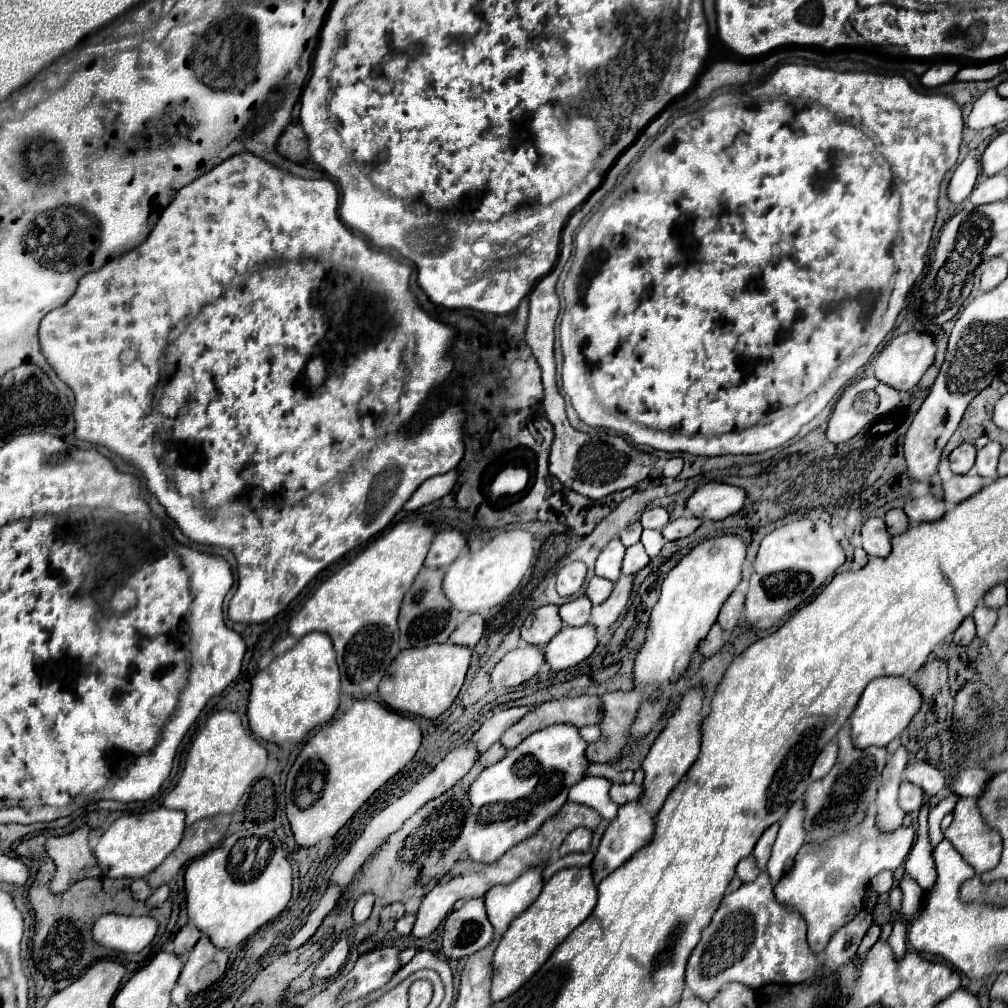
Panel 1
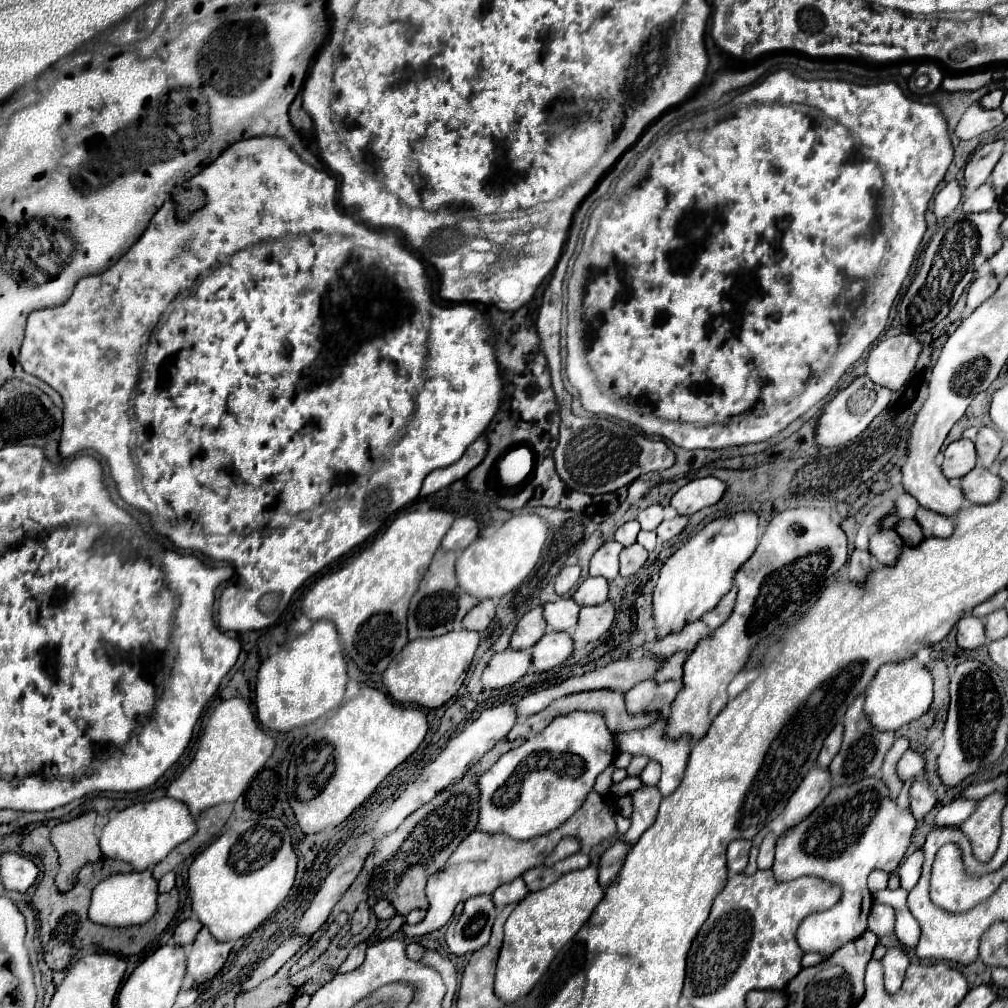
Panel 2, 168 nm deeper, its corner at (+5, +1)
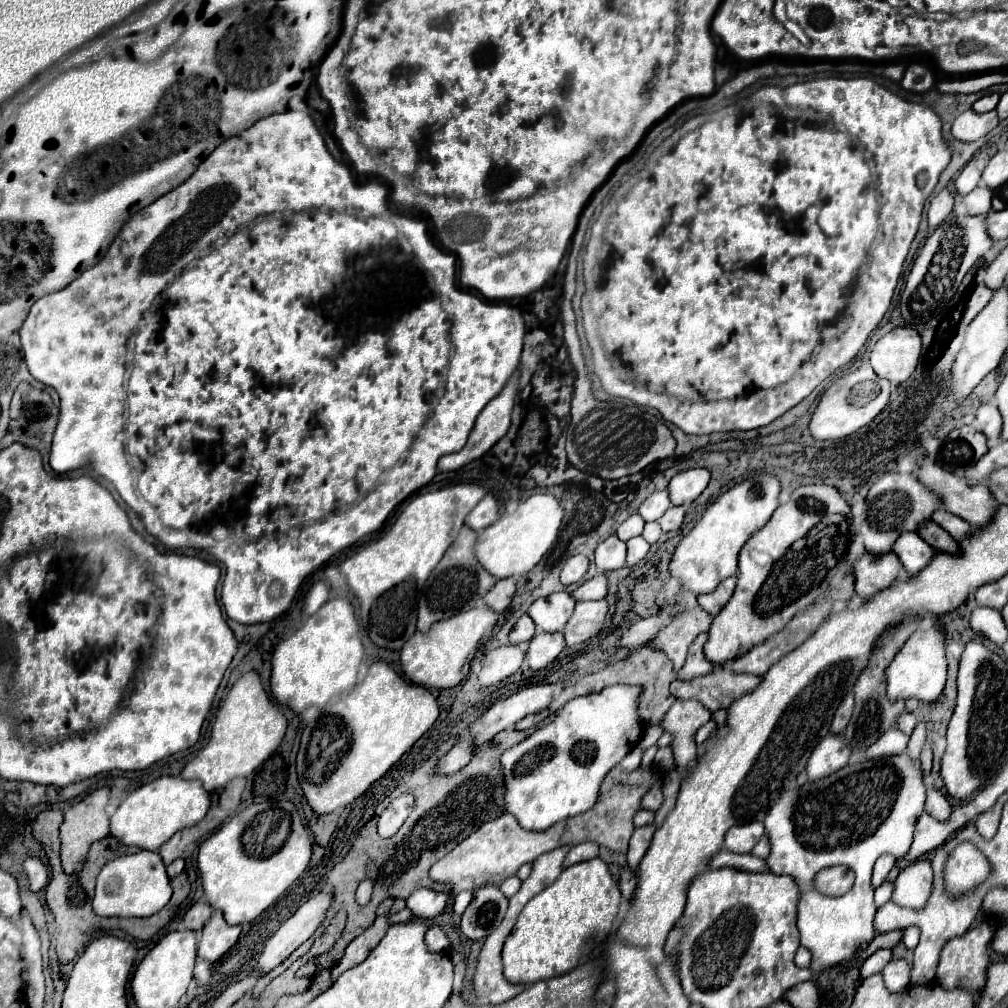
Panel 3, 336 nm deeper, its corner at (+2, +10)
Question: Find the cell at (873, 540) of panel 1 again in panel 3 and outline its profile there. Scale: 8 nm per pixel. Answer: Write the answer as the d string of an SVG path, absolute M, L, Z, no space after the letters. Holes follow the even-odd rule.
M902 532L894 544L894 554L900 558L906 572L916 576L916 572L922 572L936 556L936 548L926 544L916 532Z

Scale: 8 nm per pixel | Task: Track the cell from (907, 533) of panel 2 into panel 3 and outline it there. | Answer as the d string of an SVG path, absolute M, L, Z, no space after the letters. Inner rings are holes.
M926 522L922 524L920 528L920 538L926 540L930 546L934 546L938 552L946 552L946 554L958 554L960 552L960 546L958 542L944 530L940 528L938 524L934 522Z

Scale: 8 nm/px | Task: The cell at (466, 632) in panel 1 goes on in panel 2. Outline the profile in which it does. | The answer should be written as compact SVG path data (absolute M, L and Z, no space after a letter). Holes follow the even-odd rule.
M489 599L481 601L463 619L463 629L471 629L471 631L481 633L489 627L493 615L495 615L495 601L489 601Z

